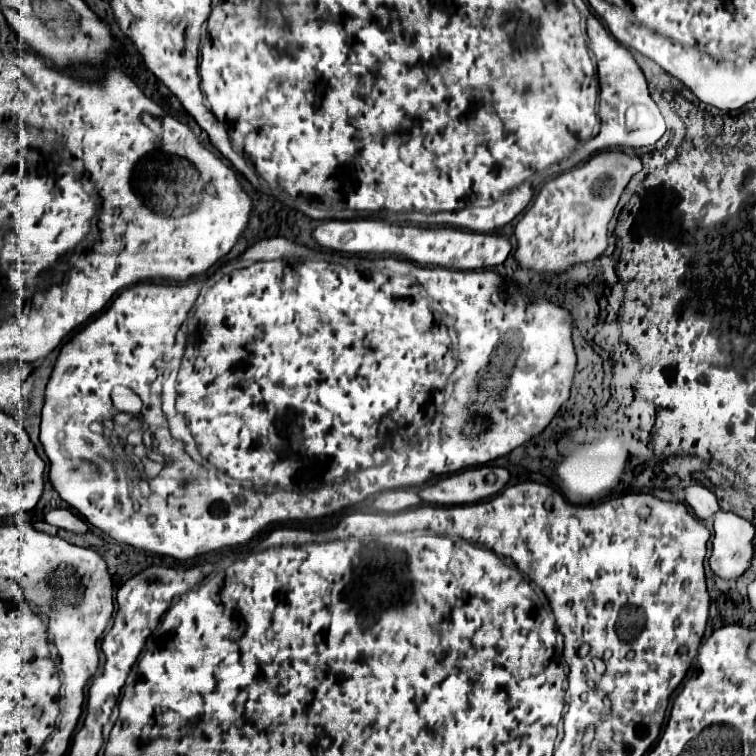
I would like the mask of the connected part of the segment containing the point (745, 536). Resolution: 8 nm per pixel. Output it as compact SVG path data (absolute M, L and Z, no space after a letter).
M717 511L713 521L715 535L709 565L713 573L723 579L739 577L745 569L749 569L755 527L731 511Z

